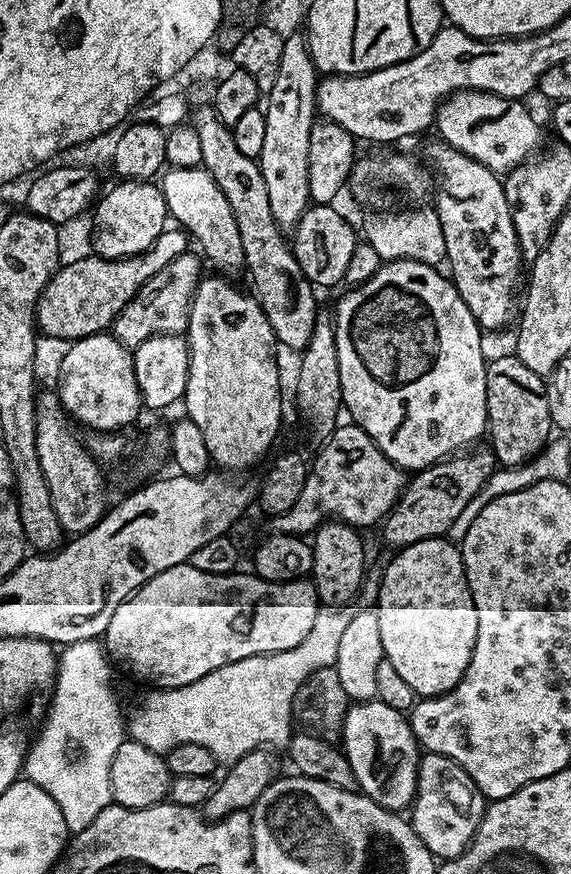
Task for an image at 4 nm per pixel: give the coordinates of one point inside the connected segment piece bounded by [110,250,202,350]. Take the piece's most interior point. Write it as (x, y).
(161, 307)

